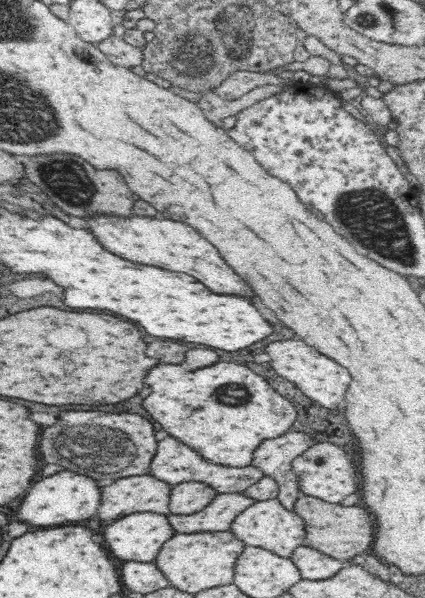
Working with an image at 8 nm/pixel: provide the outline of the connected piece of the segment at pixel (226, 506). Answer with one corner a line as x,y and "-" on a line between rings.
218,493
212,504
208,504
202,512
190,516
170,514
168,520
176,532
184,532
184,534
192,534
200,530
208,530
208,532
230,530
230,524
234,519
255,502
256,500
244,493

